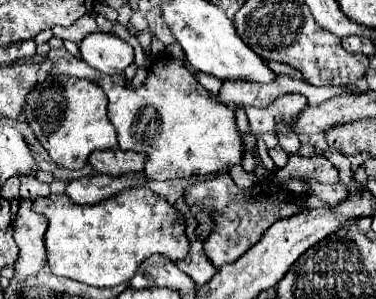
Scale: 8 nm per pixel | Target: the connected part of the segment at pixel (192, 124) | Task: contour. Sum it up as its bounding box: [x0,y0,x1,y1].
[46,48,242,180]

